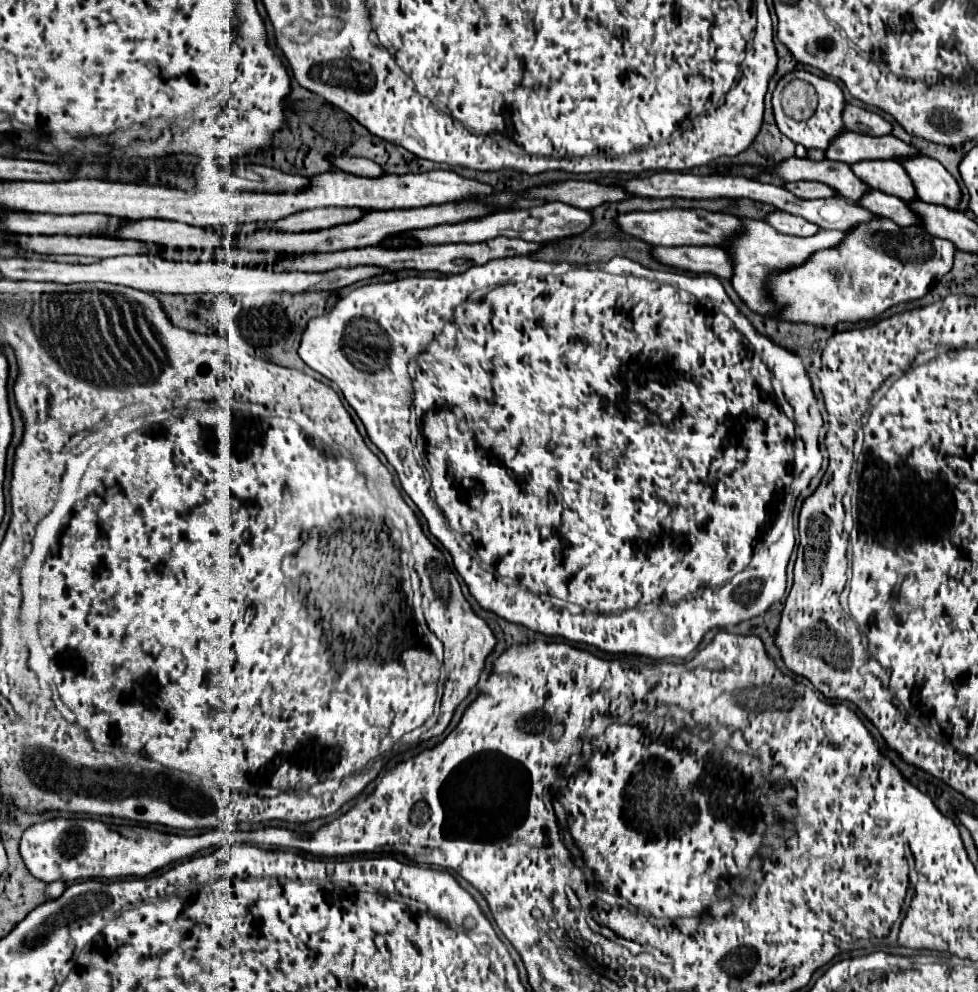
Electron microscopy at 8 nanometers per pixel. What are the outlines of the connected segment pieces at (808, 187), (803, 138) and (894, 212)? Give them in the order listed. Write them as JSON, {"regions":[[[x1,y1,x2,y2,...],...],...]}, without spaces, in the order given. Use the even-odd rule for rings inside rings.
{"regions":[[[785,182,783,188,797,198,831,198,837,192,821,182]],[[793,70,793,72,785,74,785,76,779,80,779,88,785,86,785,84,787,84,789,80,793,80,793,78,803,78,803,80,807,80,809,84,813,84,813,88,817,90,817,96,819,96,819,106,817,106,815,114,813,114,809,120,805,120,805,122,797,122,797,120,785,116,785,112,783,112,781,104,779,104,779,100,773,100,775,122,777,122,779,130,781,130,785,136,789,136,793,142,803,144,805,148,821,148,821,150,825,150,827,144,829,144,829,140,831,140,837,132,841,132,841,128,843,128,843,120,841,120,841,110,843,110,843,106,845,106,843,92,841,92,841,88,839,88,833,80,815,76,815,74,807,72,807,70]],[[867,190,859,200,857,200,857,206,869,210,871,214,879,214,879,216,885,216,901,226,909,226,909,224,921,224,917,222,915,214,909,210,909,206,905,204,905,200,897,198,897,196,889,196,885,192,879,192,879,190]]]}

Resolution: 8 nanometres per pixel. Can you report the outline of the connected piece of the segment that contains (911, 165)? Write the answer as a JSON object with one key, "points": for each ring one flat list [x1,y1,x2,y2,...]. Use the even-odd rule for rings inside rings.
{"points":[[925,154,919,156,905,156,897,160,903,170,913,180,913,186,921,200,927,200,931,204,943,204,957,210,959,204,959,184,957,180,943,168,941,162,935,158,929,158]]}

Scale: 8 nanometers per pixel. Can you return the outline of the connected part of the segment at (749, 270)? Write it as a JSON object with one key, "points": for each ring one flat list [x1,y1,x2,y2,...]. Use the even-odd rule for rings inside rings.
{"points":[[739,218,739,220,745,224,743,226,745,232,741,230,733,238,733,244,725,242,721,248,731,256,731,262,733,262,731,286,753,312,763,316,767,316,767,310,769,310,769,300,765,300,765,292,763,292,763,280,773,268,793,268,797,264,803,264,813,252,821,248,831,248,843,238,843,232,837,232,837,230,819,230,815,236,807,236,807,238,785,236,777,232,775,228,771,228,767,222,753,220,753,218]]}

